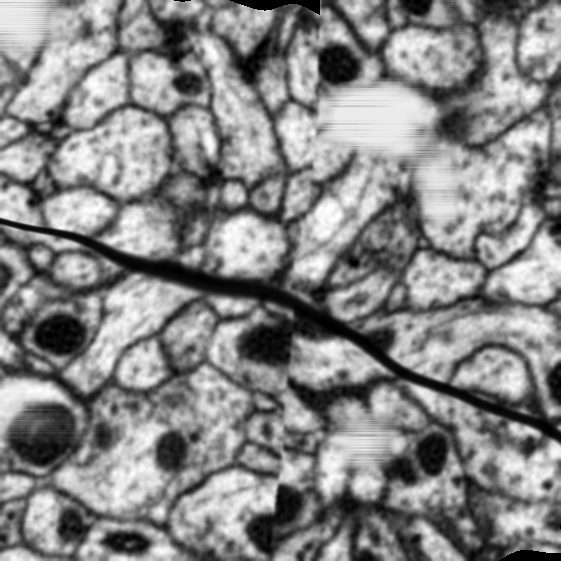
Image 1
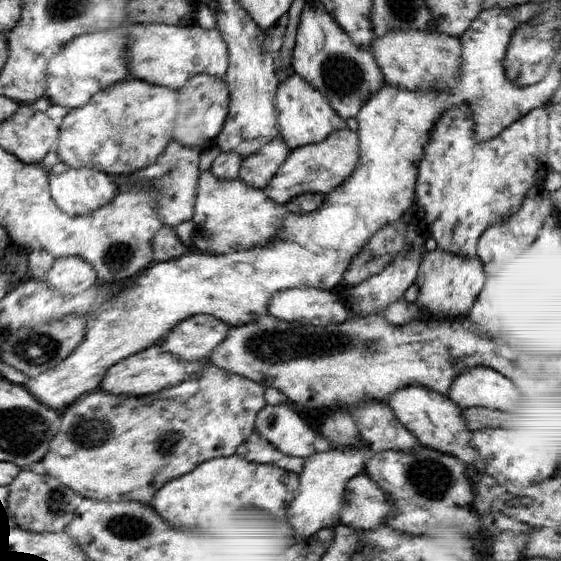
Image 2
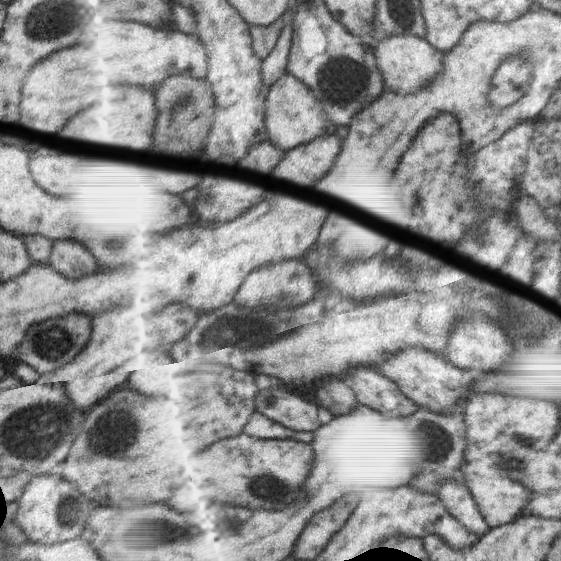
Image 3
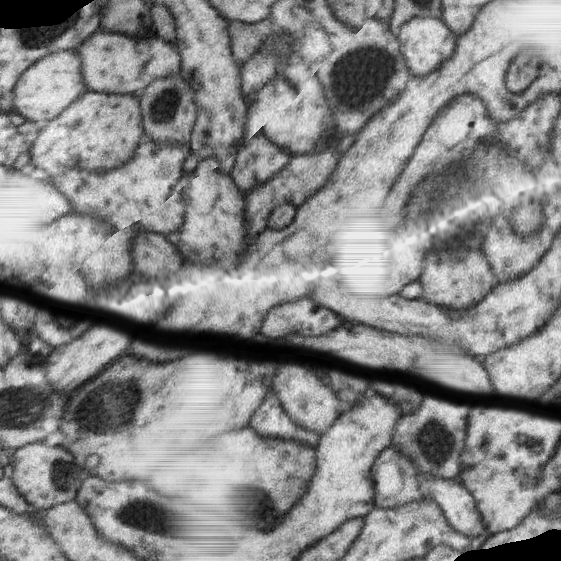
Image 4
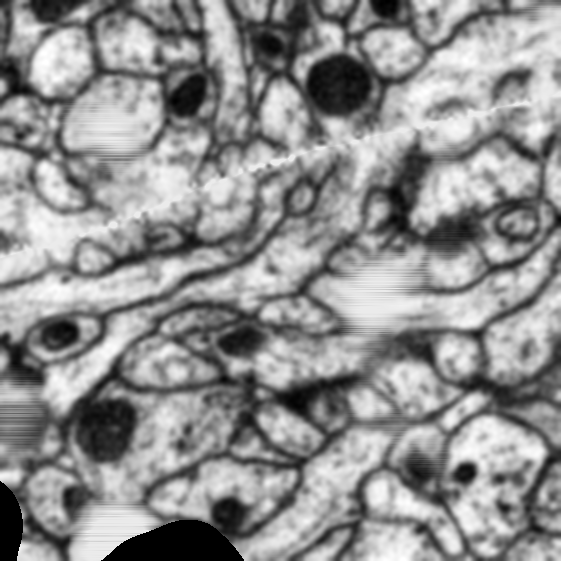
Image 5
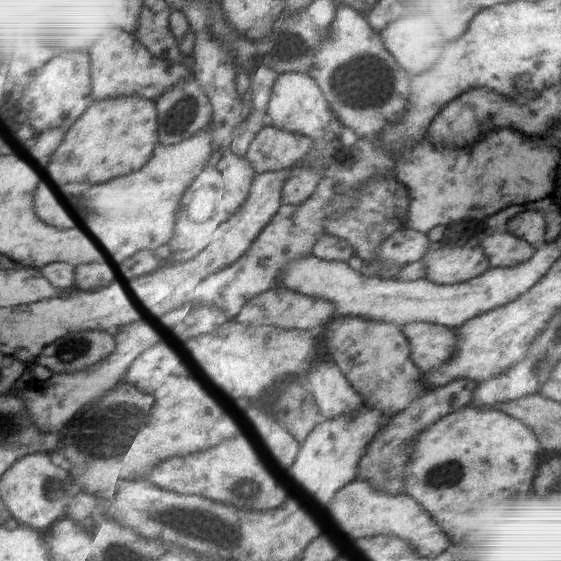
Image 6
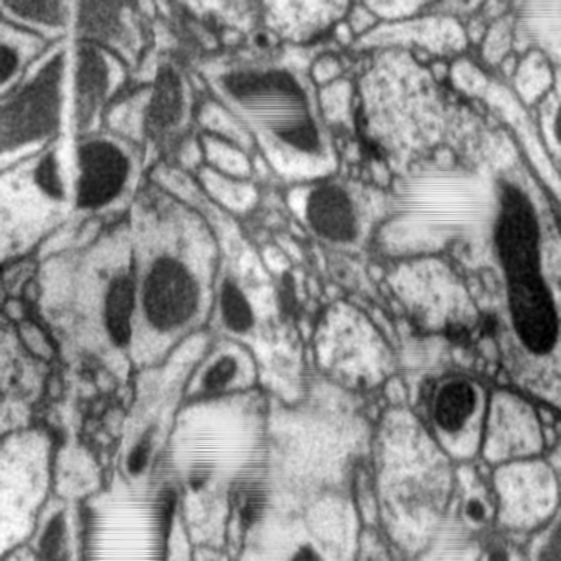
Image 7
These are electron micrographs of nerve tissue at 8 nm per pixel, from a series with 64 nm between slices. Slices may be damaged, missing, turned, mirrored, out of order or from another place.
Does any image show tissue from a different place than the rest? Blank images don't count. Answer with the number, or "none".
7

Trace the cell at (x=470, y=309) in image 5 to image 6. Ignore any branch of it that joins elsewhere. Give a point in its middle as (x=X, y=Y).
(x=456, y=304)

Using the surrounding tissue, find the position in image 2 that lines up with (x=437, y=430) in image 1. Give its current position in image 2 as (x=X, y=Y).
(x=439, y=459)

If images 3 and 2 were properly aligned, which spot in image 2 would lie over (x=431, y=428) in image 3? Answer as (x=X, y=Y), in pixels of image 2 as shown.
(x=426, y=461)

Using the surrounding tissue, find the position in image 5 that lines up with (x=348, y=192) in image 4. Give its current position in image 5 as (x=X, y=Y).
(x=366, y=173)

